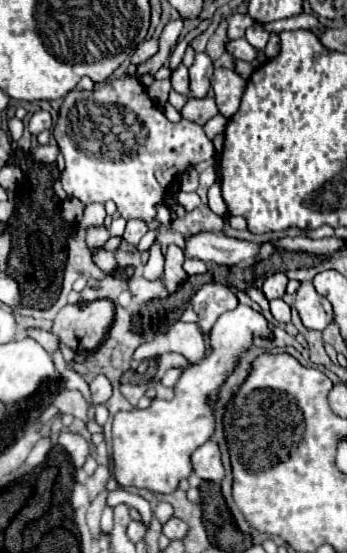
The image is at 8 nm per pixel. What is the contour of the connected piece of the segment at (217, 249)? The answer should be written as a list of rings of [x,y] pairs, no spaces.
[[[196,233],[188,237],[184,255],[192,259],[212,261],[218,265],[236,265],[242,261],[256,259],[260,243],[228,237],[224,233]]]

